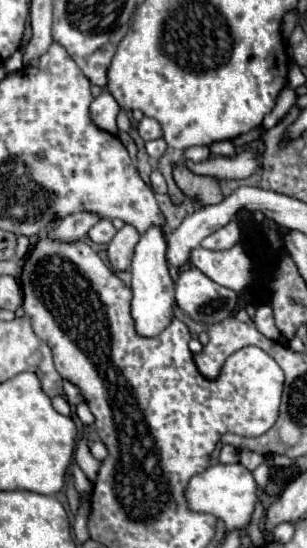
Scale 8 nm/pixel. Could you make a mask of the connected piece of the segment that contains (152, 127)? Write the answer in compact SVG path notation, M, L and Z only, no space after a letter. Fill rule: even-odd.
M144 116L140 122L138 122L138 132L144 140L154 140L154 138L160 138L162 136L162 130L160 130L160 124L154 120L154 118L148 118Z

